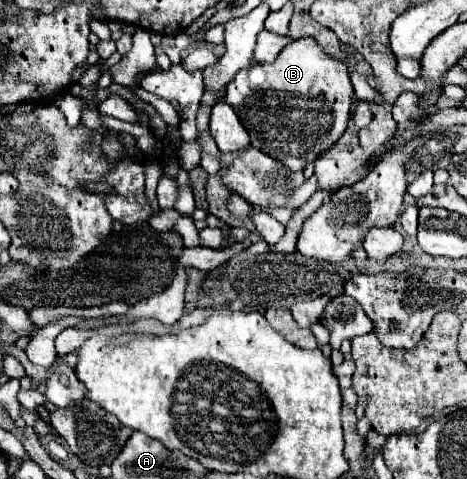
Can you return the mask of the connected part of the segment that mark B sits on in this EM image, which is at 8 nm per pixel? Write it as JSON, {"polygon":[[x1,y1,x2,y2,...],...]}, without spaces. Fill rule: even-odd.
{"polygon":[[309,37,293,41,293,45,285,47,271,65,257,63,243,69,225,89,225,101,237,113,239,121,251,135,253,145,257,145,269,157,279,159,291,171,303,171,307,163,317,161,321,153,329,151,339,141,339,137,345,133,353,99,355,91,347,65,339,59,333,59,325,49,321,49,321,45,317,45,317,41]]}

